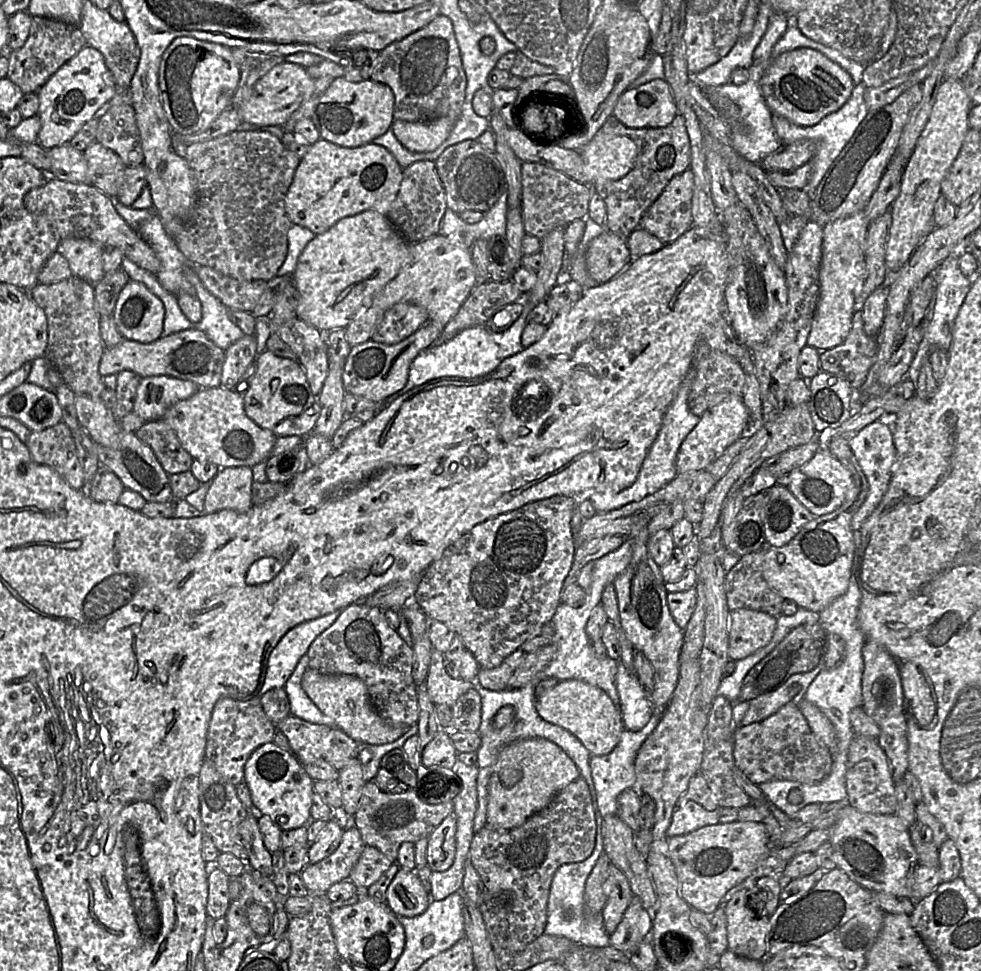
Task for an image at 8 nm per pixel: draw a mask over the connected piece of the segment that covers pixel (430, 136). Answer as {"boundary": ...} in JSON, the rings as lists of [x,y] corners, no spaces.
{"boundary":[[[441,117],[432,121],[408,122],[393,120],[391,130],[408,151],[434,151],[450,135],[457,119]]]}

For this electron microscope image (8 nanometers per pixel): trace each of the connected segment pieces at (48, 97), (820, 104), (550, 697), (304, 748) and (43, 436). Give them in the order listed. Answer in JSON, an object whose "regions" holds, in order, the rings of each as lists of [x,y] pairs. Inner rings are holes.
{"regions":[[[[86,45],[63,64],[37,91],[41,129],[37,142],[45,149],[68,143],[95,112],[115,95],[117,84],[104,55]]],[[[802,47],[778,56],[760,81],[767,106],[773,114],[800,126],[814,126],[840,109],[850,98],[855,84],[851,75],[818,50]]],[[[577,679],[560,681],[536,698],[536,710],[545,721],[576,736],[591,755],[607,755],[619,743],[625,730],[620,708],[602,689]]],[[[291,714],[276,728],[286,736],[294,755],[302,765],[324,758],[332,744],[332,728],[310,723]]],[[[65,423],[31,432],[25,445],[34,462],[55,470],[73,489],[85,490],[83,468],[71,430]]]]}

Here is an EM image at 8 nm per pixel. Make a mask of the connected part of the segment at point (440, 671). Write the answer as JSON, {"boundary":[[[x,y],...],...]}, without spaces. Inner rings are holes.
{"boundary":[[[433,650],[426,678],[427,690],[435,705],[445,704],[452,707],[457,699],[477,687],[474,682],[469,682],[451,677],[444,666],[443,653]]]}

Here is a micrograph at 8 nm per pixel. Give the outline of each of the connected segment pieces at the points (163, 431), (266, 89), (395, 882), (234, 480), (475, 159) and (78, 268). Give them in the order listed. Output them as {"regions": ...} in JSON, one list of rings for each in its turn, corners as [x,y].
{"regions":[[[[162,419],[146,422],[135,435],[151,447],[169,475],[190,471],[193,457],[182,447],[174,429]]],[[[284,61],[274,66],[255,83],[251,96],[236,107],[242,122],[282,127],[304,100],[313,80],[302,65]]],[[[399,868],[386,893],[386,904],[396,916],[418,916],[430,902],[430,894],[424,889],[416,871]]],[[[250,467],[221,468],[211,480],[204,500],[204,511],[211,514],[224,509],[247,512],[252,506],[253,474]]],[[[465,140],[447,147],[434,161],[437,175],[443,186],[447,208],[456,213],[466,210],[486,213],[507,191],[507,182],[501,161],[477,140]]],[[[80,238],[60,239],[57,249],[67,259],[72,275],[93,286],[106,274],[102,261],[104,250],[100,243]]]]}

